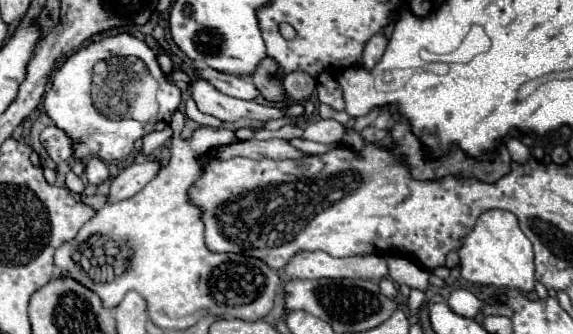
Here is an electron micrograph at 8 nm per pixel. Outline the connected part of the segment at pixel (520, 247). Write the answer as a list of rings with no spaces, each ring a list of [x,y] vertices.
[[[488,210],[476,222],[476,228],[464,236],[460,254],[460,272],[468,282],[478,282],[498,288],[516,288],[522,292],[534,290],[534,252],[532,242],[518,226],[518,218],[506,210]]]

